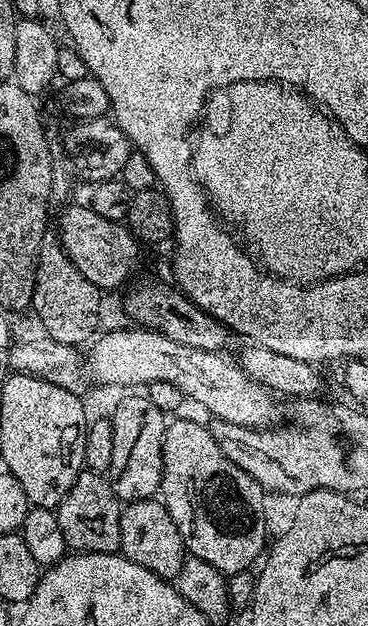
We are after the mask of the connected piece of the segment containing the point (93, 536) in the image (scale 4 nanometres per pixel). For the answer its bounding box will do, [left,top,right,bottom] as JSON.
[54,471,122,553]

